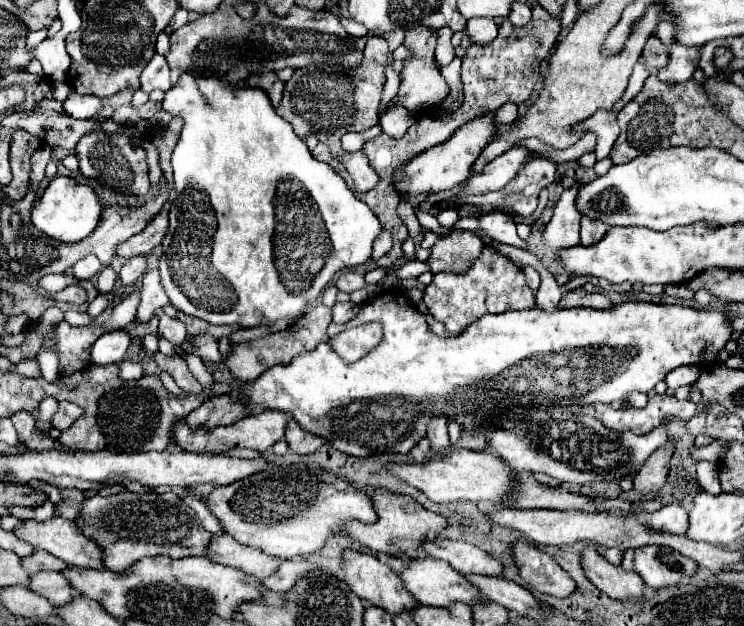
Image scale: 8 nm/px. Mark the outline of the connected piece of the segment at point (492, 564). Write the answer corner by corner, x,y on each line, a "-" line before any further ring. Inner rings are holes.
430,539
424,543
424,551
430,557
448,561
462,575
504,575
504,565
498,557
482,551
480,547
464,541
448,541
448,539

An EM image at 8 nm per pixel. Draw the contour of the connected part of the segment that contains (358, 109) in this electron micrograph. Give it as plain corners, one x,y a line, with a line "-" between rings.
372,35
372,37
368,37
366,49
364,49
364,61
356,69
342,69
341,65
333,67
327,64
308,65
308,67
296,69
294,75
290,77
290,81
286,81
286,89
284,89
286,93
284,93
284,97
280,101
280,105
276,107
278,115
282,119
286,119
294,127
294,133
298,137
306,139
308,135
316,135
318,141
324,141
334,149
331,150
332,154
343,163
346,163
346,169
354,179
355,190
359,193
374,188
378,183
378,177
372,171
372,167
370,167
368,159
362,150
357,152
340,150
340,137
344,133
348,133
348,131
362,131
362,129
370,129
372,125
376,125
376,109
378,109
378,103
380,103
380,97
382,97
384,71
386,71
388,63
390,63
390,49
388,49
386,39
380,37
380,35

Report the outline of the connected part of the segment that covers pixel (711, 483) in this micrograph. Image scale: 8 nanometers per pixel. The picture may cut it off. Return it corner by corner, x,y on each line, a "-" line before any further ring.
700,461
698,463
698,469
696,469
696,475
698,475
698,483
704,491
712,493
712,495
718,495
718,493
724,493
722,487
720,487
720,479
718,479
718,471
712,463
708,461

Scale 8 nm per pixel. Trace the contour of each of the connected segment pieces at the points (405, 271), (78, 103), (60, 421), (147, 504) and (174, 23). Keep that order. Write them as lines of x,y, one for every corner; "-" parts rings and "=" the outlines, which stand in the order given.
410,261
406,265
402,265
402,269
398,269
398,279
412,279
412,277
420,277
424,271
428,271
428,265
422,261
=
70,89
66,101
64,101
64,111
68,111
76,119
92,119
98,115
102,109
102,101
98,97
88,97
80,95
74,89
=
60,401
58,411
56,411
54,419
52,419
52,427
64,431
64,429
68,429
68,427
80,417
80,413
82,413
80,407
76,407
74,403
70,403
70,401
=
122,491
110,497
88,497
82,507
82,517
76,519
80,531
98,541
106,551
106,569
128,571
144,557
168,555
172,559
184,559
194,555
208,555
212,535
206,533
190,509
174,493
132,493
=
178,9
176,15
174,15
174,19
170,21
170,25
164,29
164,33
170,35
170,33
174,33
176,29
180,29
180,27
186,25
186,23
188,23
188,11
186,11
186,9

